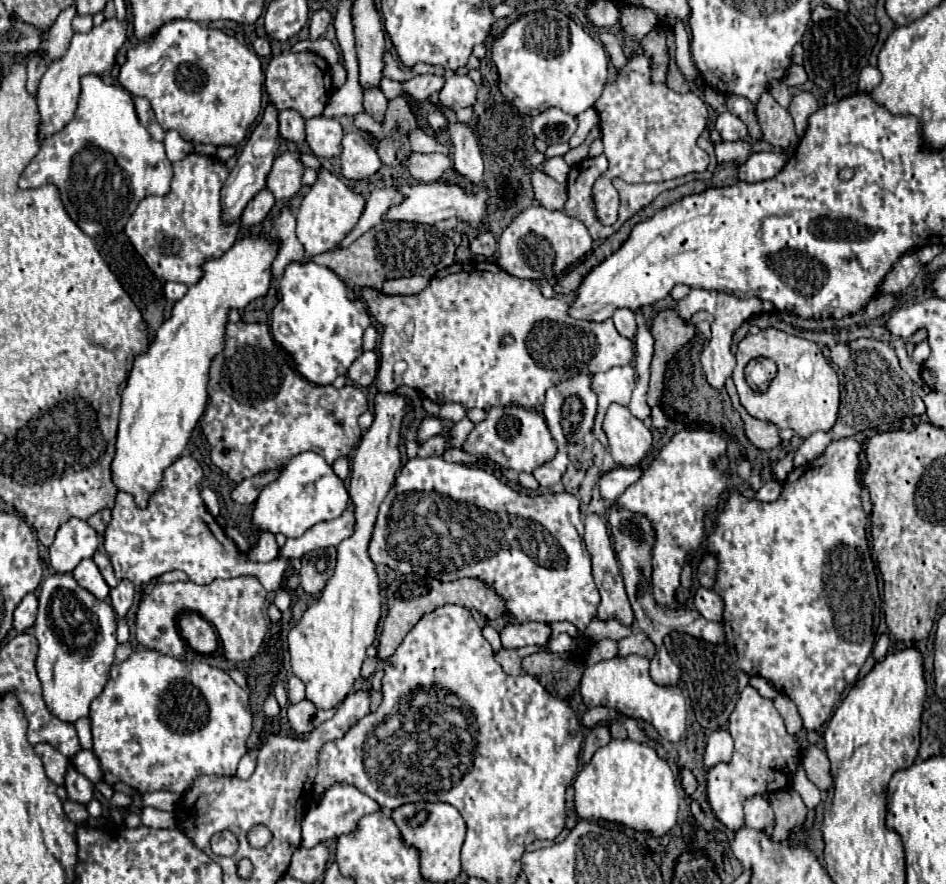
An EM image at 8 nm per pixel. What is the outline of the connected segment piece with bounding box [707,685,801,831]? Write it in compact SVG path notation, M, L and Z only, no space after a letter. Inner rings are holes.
M747 685L741 693L727 727L735 741L733 761L719 763L707 773L707 801L715 817L727 829L737 831L743 827L743 799L749 799L749 795L757 793L769 793L773 789L777 791L777 777L785 775L789 779L789 769L797 761L801 747L797 745L797 737L785 731L783 719L773 707L773 701L761 697L759 691L751 685Z

